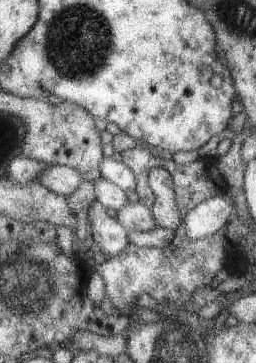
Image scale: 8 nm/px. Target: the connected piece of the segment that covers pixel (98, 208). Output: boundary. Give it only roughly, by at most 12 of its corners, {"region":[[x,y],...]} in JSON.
{"region":[[98,201],[87,210],[87,224],[105,260],[129,242],[127,230]]}

